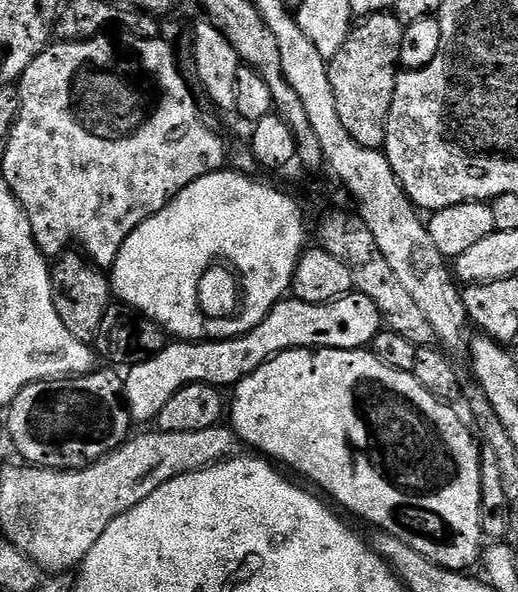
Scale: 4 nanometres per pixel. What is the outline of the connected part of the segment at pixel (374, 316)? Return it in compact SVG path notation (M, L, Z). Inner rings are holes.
M352 291L341 296L337 300L331 300L327 304L306 304L304 300L284 298L271 309L270 314L253 330L249 330L244 336L232 336L229 340L200 340L198 342L171 342L161 354L149 358L140 364L130 365L128 376L125 376L122 395L125 397L128 412L132 421L154 421L159 415L161 406L177 394L187 384L213 384L216 386L234 386L240 380L244 380L253 370L257 370L267 360L272 360L278 352L285 352L289 348L358 348L366 349L381 331L381 317L377 306L369 302L360 292Z

